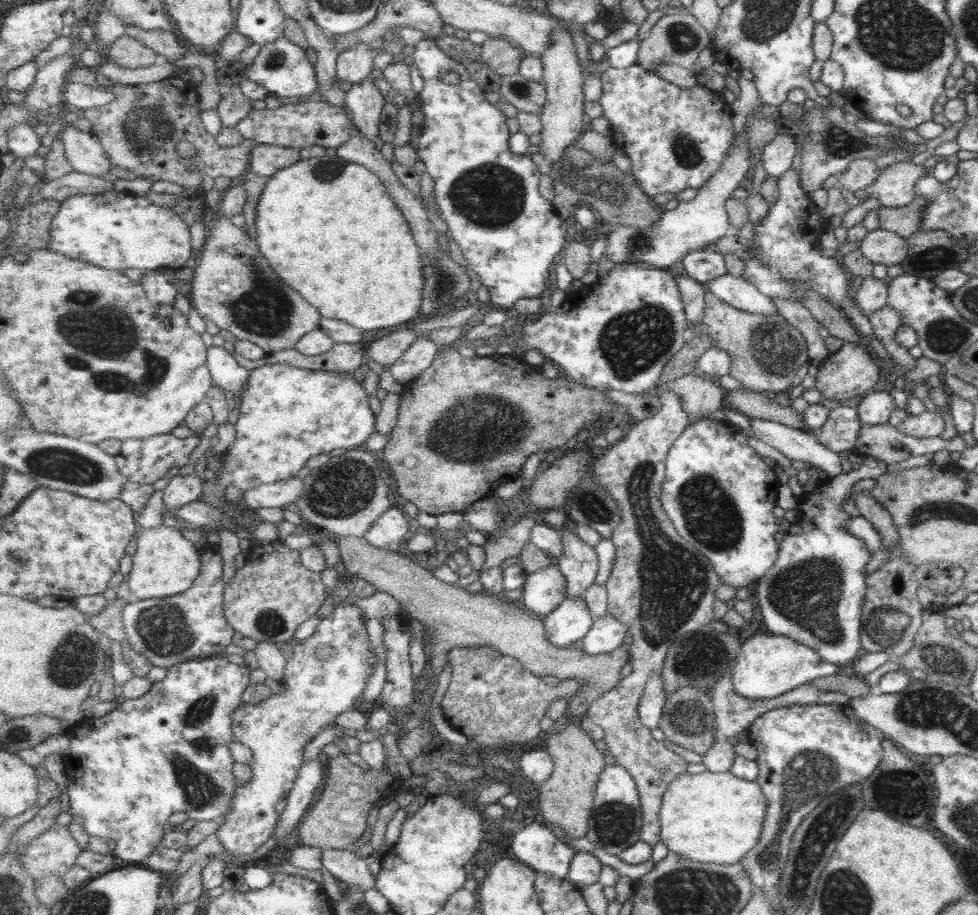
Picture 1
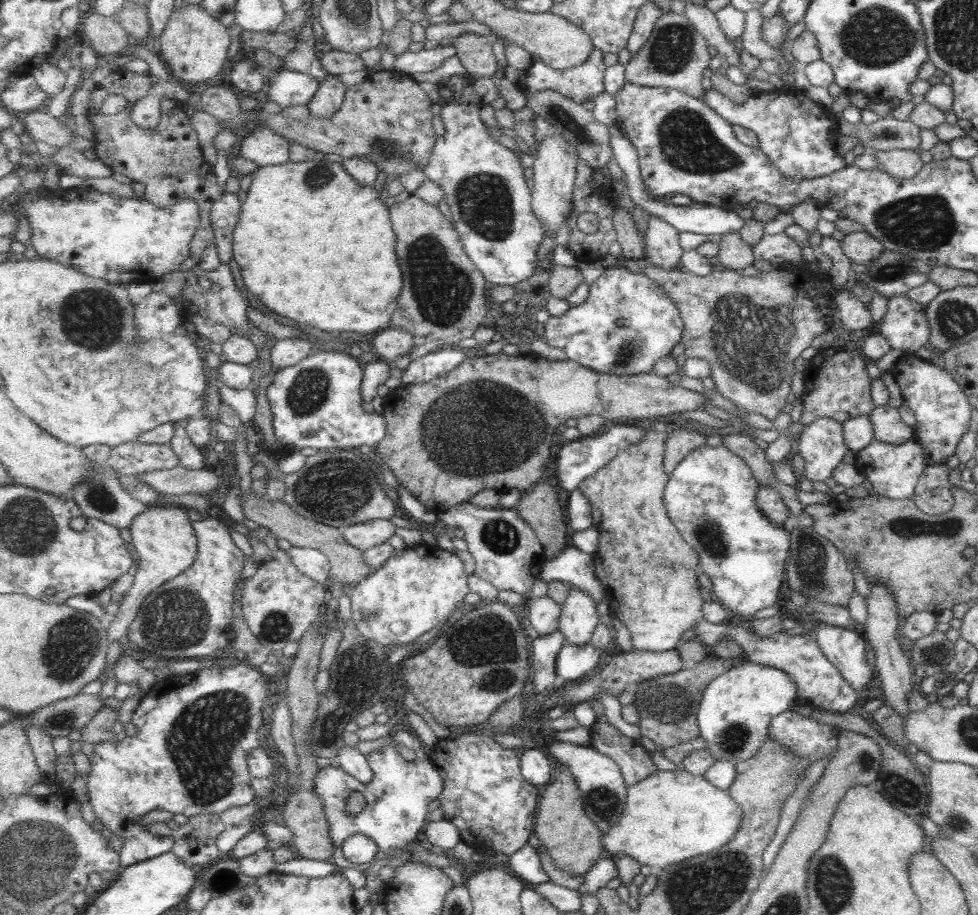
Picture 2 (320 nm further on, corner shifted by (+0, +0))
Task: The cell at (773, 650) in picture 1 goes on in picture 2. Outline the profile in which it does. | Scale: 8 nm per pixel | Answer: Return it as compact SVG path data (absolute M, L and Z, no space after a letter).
M745 661L718 678L704 692L698 712L700 736L717 760L739 764L750 759L767 741L771 719L797 702L798 686L789 673Z

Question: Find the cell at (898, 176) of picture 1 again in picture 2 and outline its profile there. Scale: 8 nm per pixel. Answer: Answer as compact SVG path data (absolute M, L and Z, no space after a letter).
M895 149L873 155L882 164L882 170L897 180L910 179L922 165L917 151Z

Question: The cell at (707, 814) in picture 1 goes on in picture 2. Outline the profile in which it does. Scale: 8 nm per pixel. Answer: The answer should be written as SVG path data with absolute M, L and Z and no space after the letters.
M683 768L672 771L658 770L641 783L628 788L625 815L622 816L621 822L611 827L611 832L603 833L603 844L607 855L615 858L629 855L642 865L658 871L671 864L683 862L687 858L719 850L737 834L743 824L742 818L743 809L738 801L730 795L728 790L717 788L704 776L695 775Z

